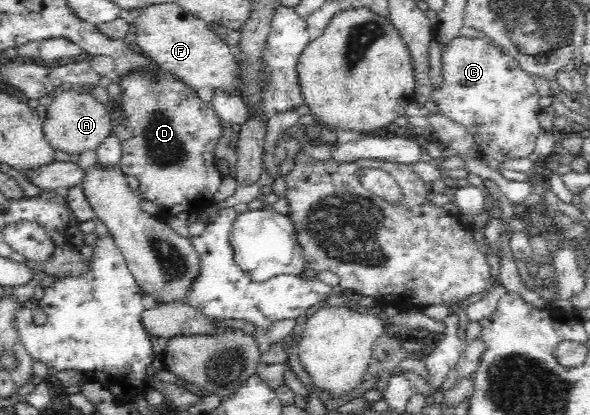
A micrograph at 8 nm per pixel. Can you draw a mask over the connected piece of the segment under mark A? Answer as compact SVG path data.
M67 86L60 95L56 95L47 107L47 115L42 122L45 137L55 151L68 154L83 153L97 149L114 130L113 117L109 106L101 103L97 97L87 94L78 88Z

